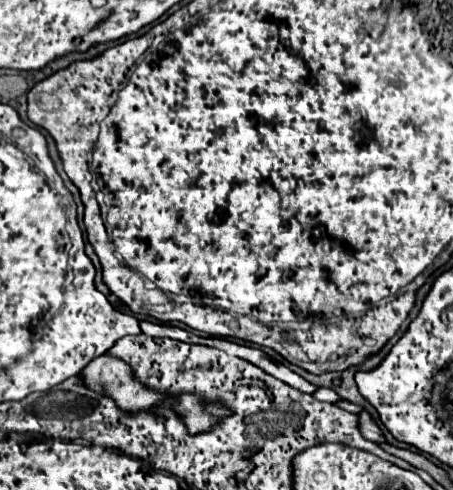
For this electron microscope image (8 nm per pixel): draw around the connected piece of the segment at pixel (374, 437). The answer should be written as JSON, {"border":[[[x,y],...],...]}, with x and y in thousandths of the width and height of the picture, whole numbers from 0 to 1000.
{"border":[[[808,837],[795,845],[795,878],[799,878],[799,890],[804,890],[804,894],[812,894],[812,898],[821,898],[821,902],[830,902],[830,906],[852,902],[843,878],[839,878],[834,865],[821,857],[821,849],[812,853],[812,841],[808,841]]]}

